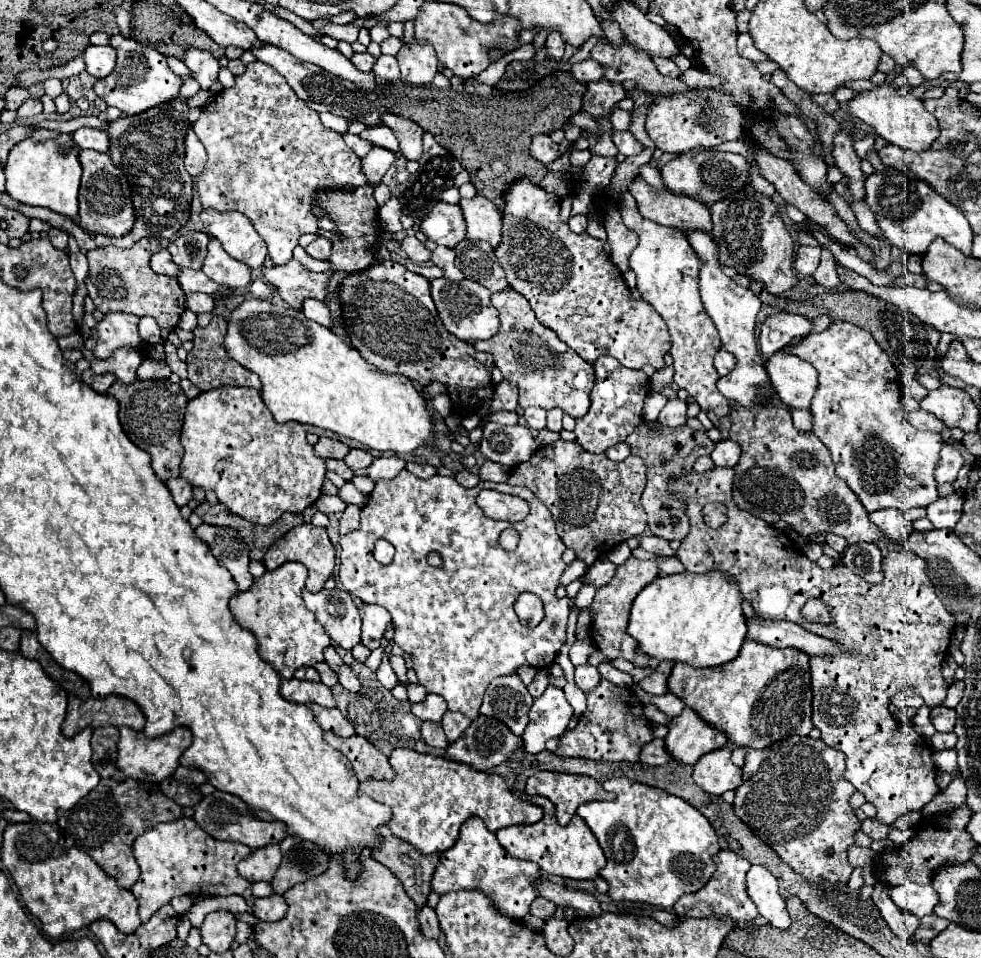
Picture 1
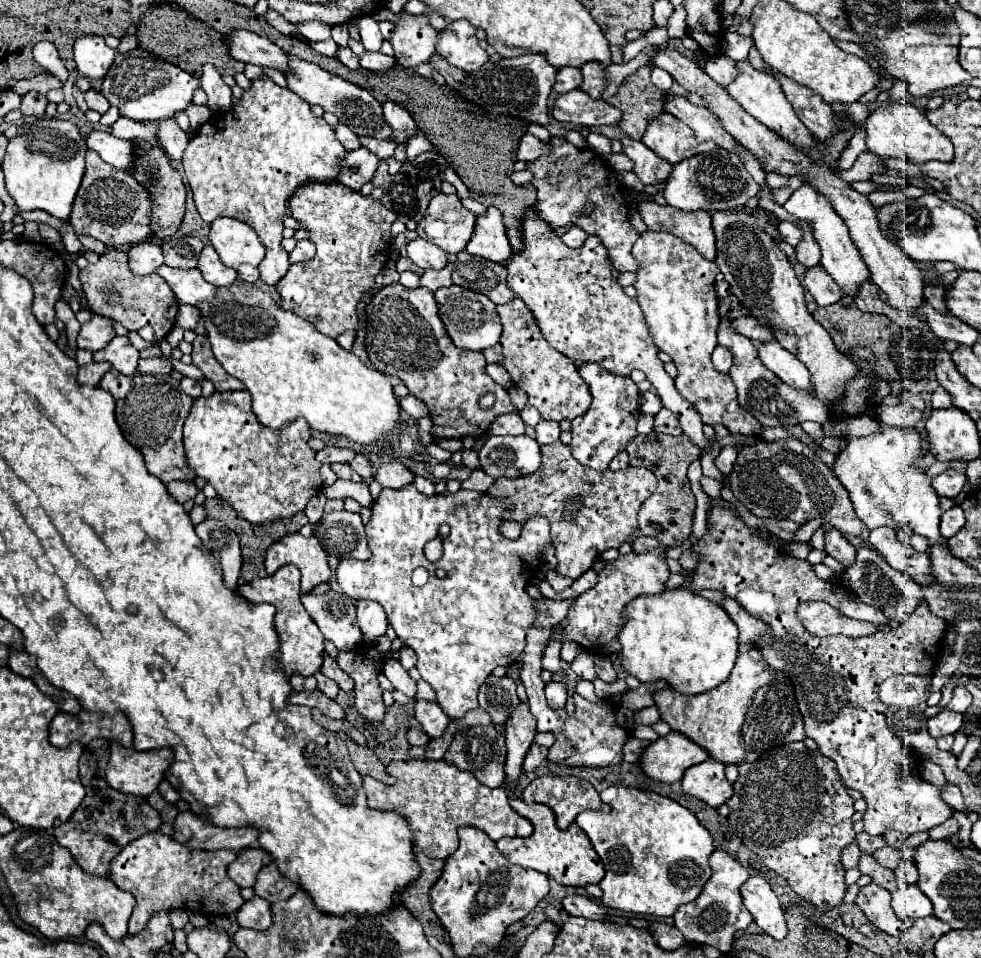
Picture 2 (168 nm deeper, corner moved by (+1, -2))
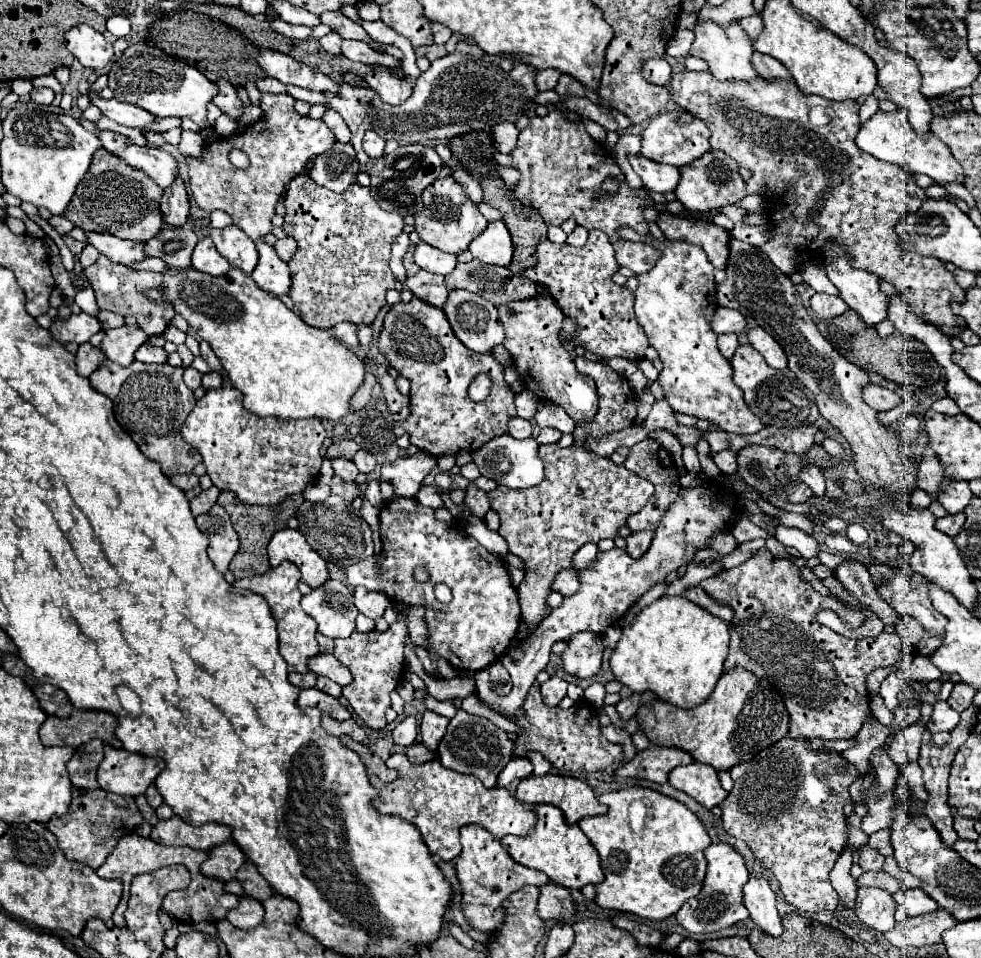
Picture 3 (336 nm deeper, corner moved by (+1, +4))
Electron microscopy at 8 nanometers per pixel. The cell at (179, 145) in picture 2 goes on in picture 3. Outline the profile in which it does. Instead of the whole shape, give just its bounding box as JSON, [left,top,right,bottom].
[88,91,154,127]

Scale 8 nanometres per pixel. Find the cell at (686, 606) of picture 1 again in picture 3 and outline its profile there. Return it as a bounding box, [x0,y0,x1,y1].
[610,595,728,709]

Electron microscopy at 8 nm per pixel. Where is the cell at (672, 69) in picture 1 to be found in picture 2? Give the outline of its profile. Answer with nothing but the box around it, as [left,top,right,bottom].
[652,67,674,91]

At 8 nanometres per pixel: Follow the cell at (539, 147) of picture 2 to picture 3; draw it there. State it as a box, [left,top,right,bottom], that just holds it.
[490,123,518,153]

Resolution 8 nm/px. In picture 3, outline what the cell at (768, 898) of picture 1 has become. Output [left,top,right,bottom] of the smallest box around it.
[744,875,782,937]

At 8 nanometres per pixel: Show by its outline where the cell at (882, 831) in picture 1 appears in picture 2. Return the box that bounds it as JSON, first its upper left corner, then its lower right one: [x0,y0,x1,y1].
[856,831,886,853]

